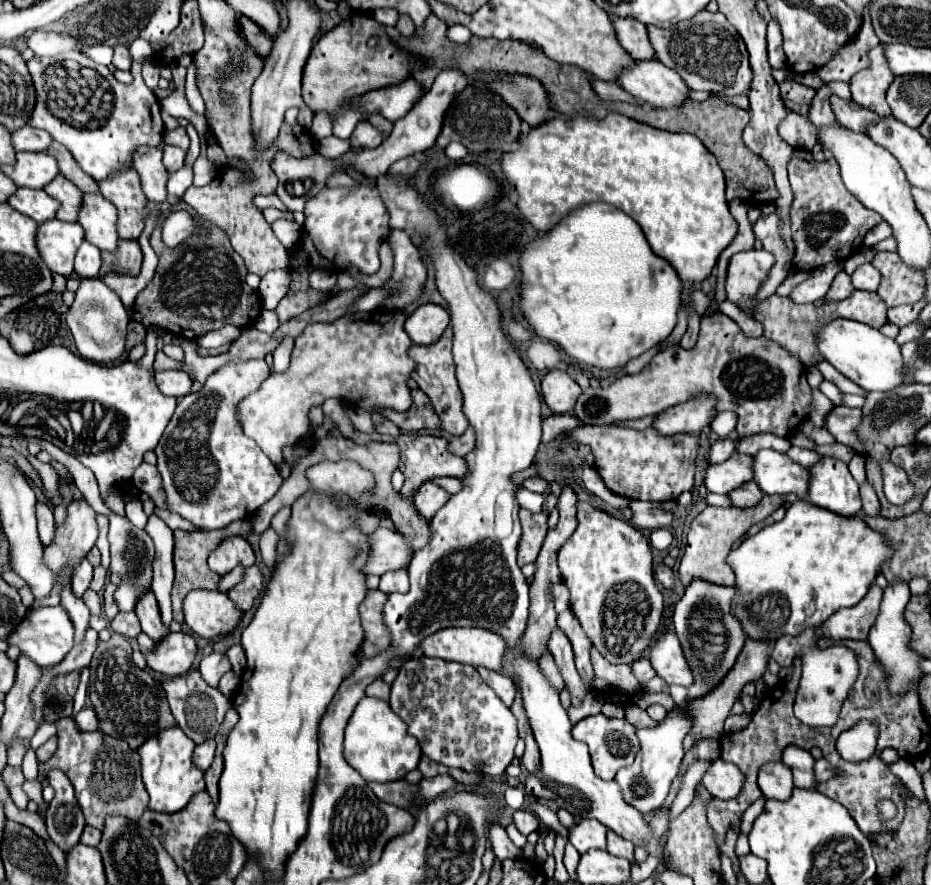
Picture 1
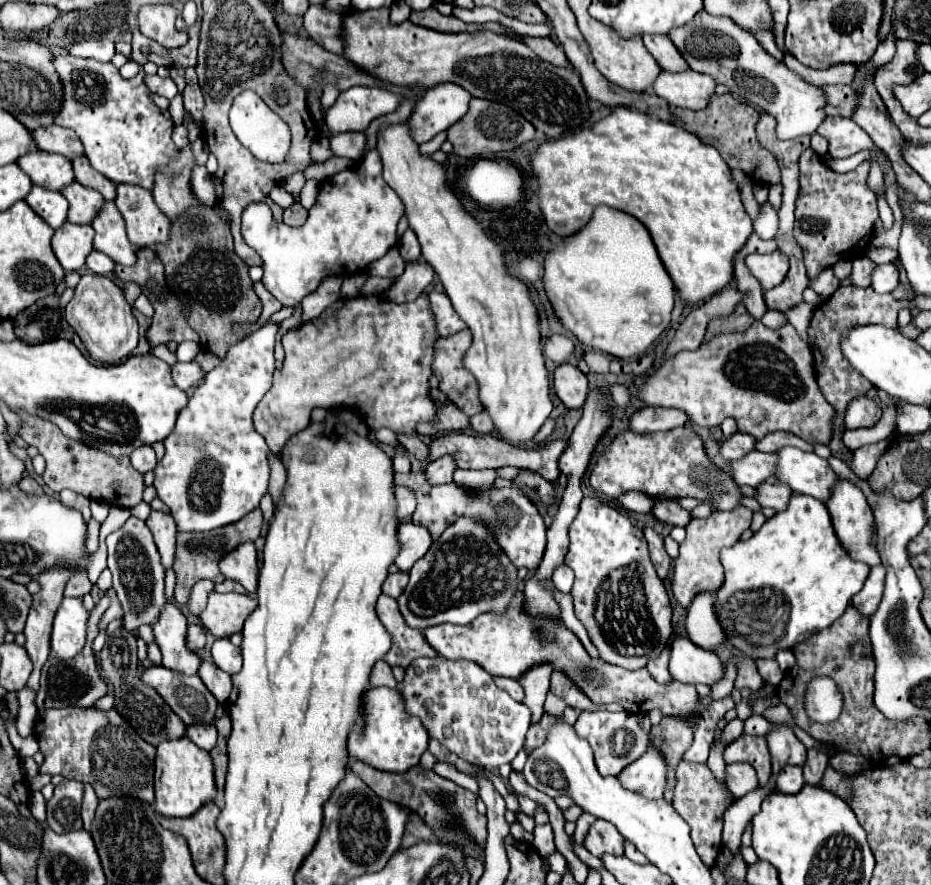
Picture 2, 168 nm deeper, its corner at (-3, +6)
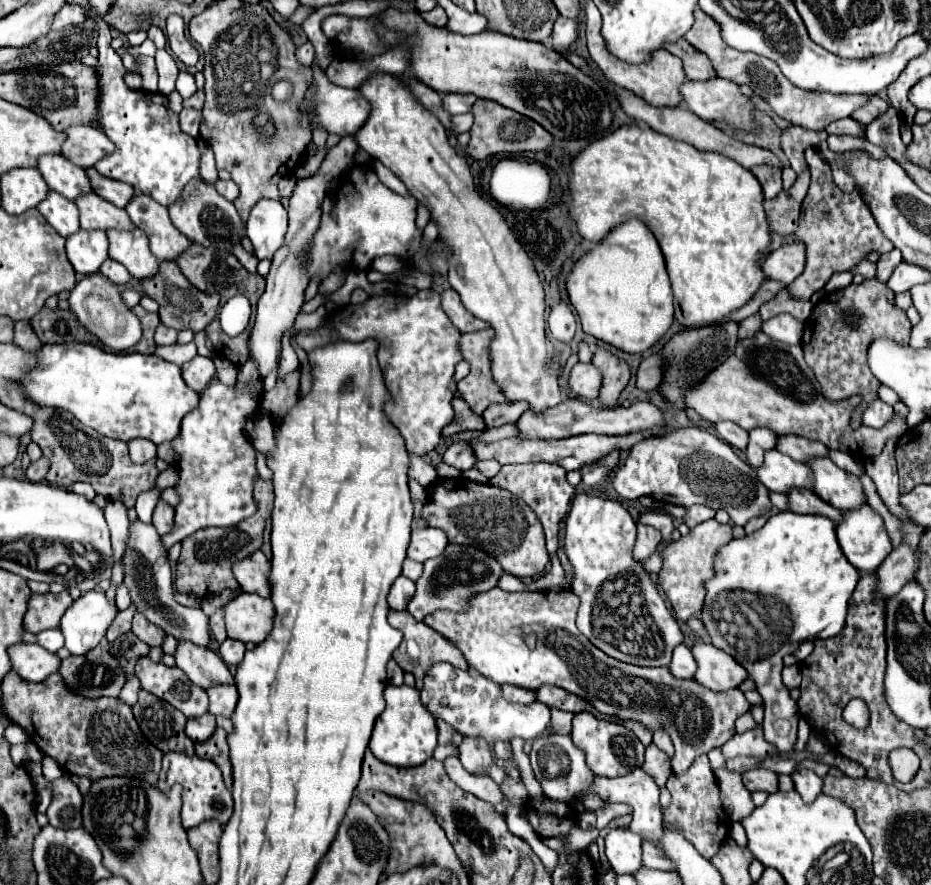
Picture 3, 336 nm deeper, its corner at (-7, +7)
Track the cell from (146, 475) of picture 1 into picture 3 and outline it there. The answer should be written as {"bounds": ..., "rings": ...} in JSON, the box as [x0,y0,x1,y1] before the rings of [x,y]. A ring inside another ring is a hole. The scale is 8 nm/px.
{"bounds":[127,438,157,464],"rings":[[[137,438],[137,440],[129,442],[127,446],[129,446],[129,456],[135,464],[145,464],[157,456],[157,446],[153,442]]]}

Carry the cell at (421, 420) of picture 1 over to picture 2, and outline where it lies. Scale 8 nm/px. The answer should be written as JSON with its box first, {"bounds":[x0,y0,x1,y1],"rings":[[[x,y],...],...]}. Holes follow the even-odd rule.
{"bounds":[417,391,469,435],"rings":[[[433,391],[433,401],[439,405],[441,415],[437,421],[433,423],[423,423],[421,427],[417,427],[419,435],[437,435],[437,433],[451,433],[451,431],[463,431],[469,427],[469,417],[465,413],[459,411],[459,407],[455,407],[443,391]]]}

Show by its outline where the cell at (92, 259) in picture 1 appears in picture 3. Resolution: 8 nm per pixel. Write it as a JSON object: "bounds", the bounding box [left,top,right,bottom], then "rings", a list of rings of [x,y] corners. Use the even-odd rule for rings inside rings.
{"bounds":[99,258,131,284],"rings":[[[107,258],[107,260],[103,262],[103,266],[101,266],[99,272],[101,272],[105,278],[109,278],[111,282],[115,282],[115,284],[127,284],[127,282],[131,280],[131,274],[127,272],[127,268],[125,268],[123,264],[111,260],[111,258]]]}

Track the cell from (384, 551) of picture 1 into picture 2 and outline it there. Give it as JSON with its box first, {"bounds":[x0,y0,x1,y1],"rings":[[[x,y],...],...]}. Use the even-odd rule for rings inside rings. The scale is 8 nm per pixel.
{"bounds":[395,523,431,571],"rings":[[[401,523],[399,525],[399,543],[401,551],[395,559],[395,565],[401,571],[409,571],[417,559],[421,559],[429,547],[431,547],[431,535],[425,527],[415,525],[415,523]]]}

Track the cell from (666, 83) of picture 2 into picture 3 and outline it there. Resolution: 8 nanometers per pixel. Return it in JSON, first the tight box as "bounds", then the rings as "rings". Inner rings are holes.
{"bounds":[681,78,755,130],"rings":[[[711,78],[711,80],[703,80],[703,82],[693,82],[687,80],[681,84],[681,96],[685,102],[685,108],[691,110],[693,114],[697,114],[701,120],[727,120],[735,130],[755,130],[755,122],[751,118],[751,110],[755,108],[751,98],[743,96],[739,92],[739,86],[733,84],[731,80],[725,78]]]}

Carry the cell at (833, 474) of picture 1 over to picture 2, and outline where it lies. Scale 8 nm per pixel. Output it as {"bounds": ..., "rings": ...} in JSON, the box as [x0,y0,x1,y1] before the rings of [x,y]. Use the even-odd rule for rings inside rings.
{"bounds":[827,479,881,567],"rings":[[[839,479],[837,485],[833,487],[831,499],[827,501],[827,509],[829,509],[831,521],[833,521],[833,529],[837,533],[837,539],[841,543],[841,547],[845,547],[849,557],[855,561],[867,563],[869,567],[879,565],[881,563],[879,553],[877,553],[877,547],[873,545],[873,525],[875,525],[873,523],[873,511],[867,505],[865,495],[853,483]]]}

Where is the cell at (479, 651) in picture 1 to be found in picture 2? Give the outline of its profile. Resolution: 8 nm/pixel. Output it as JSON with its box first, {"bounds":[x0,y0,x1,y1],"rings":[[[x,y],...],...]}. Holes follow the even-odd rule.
{"bounds":[423,589,735,763],"rings":[[[519,589],[513,599],[509,601],[509,607],[505,613],[487,611],[479,615],[469,625],[437,625],[427,627],[423,631],[429,645],[445,659],[465,659],[481,665],[487,673],[499,675],[499,677],[513,677],[519,679],[525,671],[531,667],[549,663],[555,671],[561,671],[573,679],[573,683],[595,703],[595,705],[607,705],[607,703],[621,703],[625,711],[629,713],[649,713],[653,709],[659,709],[665,717],[679,717],[693,725],[693,743],[685,751],[683,761],[695,761],[705,763],[709,757],[709,747],[715,741],[715,731],[719,719],[735,707],[735,701],[731,697],[723,697],[717,701],[711,701],[707,707],[701,705],[701,699],[693,685],[685,685],[679,681],[671,681],[669,685],[659,685],[647,669],[629,671],[621,669],[617,665],[609,665],[603,659],[591,657],[577,635],[569,631],[563,621],[545,619],[545,617],[533,617],[525,611],[525,595]]]}

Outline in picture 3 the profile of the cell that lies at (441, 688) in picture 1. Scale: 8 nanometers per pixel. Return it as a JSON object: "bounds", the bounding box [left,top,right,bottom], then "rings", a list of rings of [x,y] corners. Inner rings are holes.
{"bounds":[421,662,551,748],"rings":[[[437,662],[427,670],[421,688],[421,702],[435,718],[445,720],[455,732],[465,738],[483,738],[489,748],[493,748],[495,742],[511,742],[513,738],[535,740],[545,732],[545,726],[551,720],[549,706],[541,702],[507,702],[501,694],[501,686],[493,680],[471,670],[459,670],[447,662]]]}

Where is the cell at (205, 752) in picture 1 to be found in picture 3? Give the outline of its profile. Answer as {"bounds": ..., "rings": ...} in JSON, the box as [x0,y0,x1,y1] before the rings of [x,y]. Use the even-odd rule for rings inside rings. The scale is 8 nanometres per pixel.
{"bounds":[185,714,215,742],"rings":[[[203,714],[201,718],[189,718],[185,732],[193,742],[205,742],[209,736],[215,732],[215,716],[213,714]]]}

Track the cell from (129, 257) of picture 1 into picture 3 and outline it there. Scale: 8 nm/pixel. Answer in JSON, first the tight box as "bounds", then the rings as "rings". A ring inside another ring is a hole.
{"bounds":[139,262,219,334],"rings":[[[161,262],[159,272],[153,278],[139,280],[139,288],[145,296],[153,298],[159,304],[159,318],[161,324],[173,330],[193,330],[195,334],[201,332],[217,314],[219,308],[219,296],[207,296],[199,290],[195,290],[187,278],[181,274],[181,270],[175,266],[175,262]]]}

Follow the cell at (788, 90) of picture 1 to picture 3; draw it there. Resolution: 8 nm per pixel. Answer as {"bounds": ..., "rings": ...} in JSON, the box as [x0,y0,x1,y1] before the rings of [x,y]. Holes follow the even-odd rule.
{"bounds":[851,96,887,124],"rings":[[[869,96],[869,104],[865,104],[865,106],[861,106],[861,110],[855,110],[851,116],[857,120],[857,122],[861,122],[861,124],[869,124],[873,118],[877,118],[881,112],[885,112],[887,110],[887,100],[883,100],[881,96]]]}

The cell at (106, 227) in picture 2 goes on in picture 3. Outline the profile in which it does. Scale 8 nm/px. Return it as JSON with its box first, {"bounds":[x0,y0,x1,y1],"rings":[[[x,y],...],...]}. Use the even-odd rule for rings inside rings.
{"bounds":[107,228,159,280],"rings":[[[139,228],[131,232],[107,230],[107,238],[109,238],[109,258],[121,262],[133,278],[141,280],[157,274],[159,262],[149,252],[149,242]]]}

